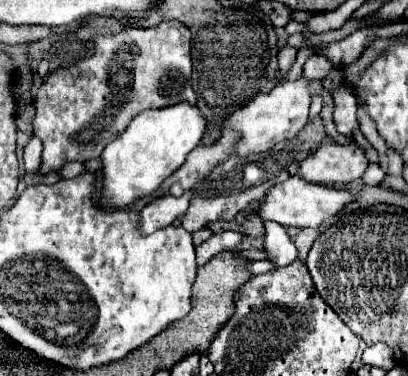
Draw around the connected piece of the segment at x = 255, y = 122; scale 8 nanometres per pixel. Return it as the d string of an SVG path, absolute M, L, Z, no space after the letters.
M312 54L303 66L301 78L283 82L281 86L275 86L269 94L257 94L257 100L241 106L235 114L231 114L227 120L223 120L223 128L235 128L241 134L241 140L237 144L237 156L267 152L277 142L295 138L299 134L299 130L307 124L309 106L311 106L309 84L313 80L326 78L333 68L333 64L325 56Z

